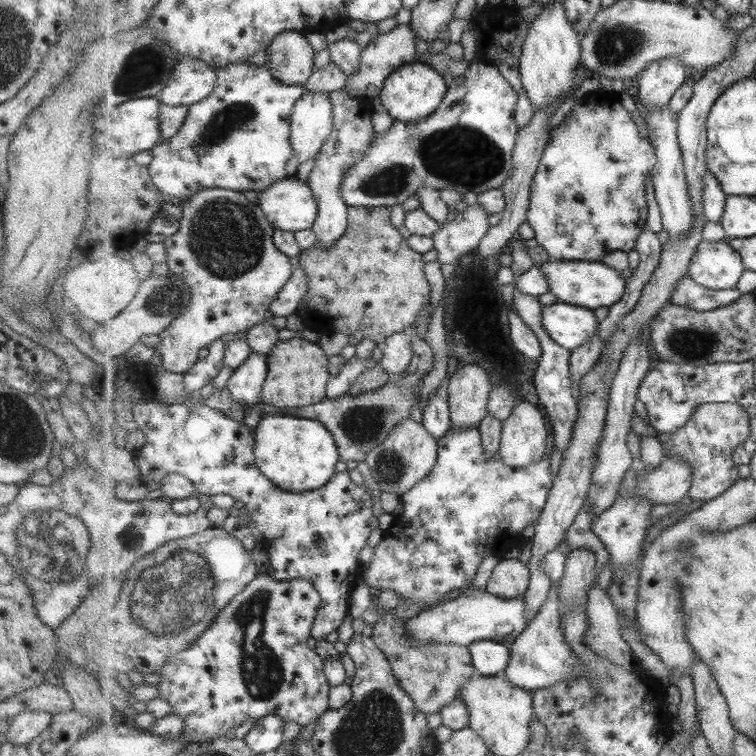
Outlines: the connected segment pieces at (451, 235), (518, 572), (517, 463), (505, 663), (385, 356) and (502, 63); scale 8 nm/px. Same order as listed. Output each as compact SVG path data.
M465 194L468 205L455 219L445 223L433 236L433 248L438 254L440 264L452 264L478 250L485 235L492 226L489 226L489 213L479 203L478 194Z
M501 558L494 567L486 589L502 599L523 597L530 586L530 568L517 559Z
M519 403L504 421L501 458L511 468L527 468L541 462L547 452L547 420L543 412L529 404Z
M483 640L468 646L473 666L480 676L498 676L510 665L511 649L501 642Z
M409 330L389 337L380 348L382 358L379 364L391 377L405 373L415 357L413 338Z
M498 5L495 7L485 7L474 17L470 19L468 31L475 37L476 49L479 54L478 59L487 61L499 68L501 74L515 87L519 93L518 105L515 110L515 120L520 128L525 128L531 124L535 116L535 105L533 104L527 90L522 83L522 74L520 73L520 61L522 58L522 49L526 42L530 29L535 22L534 18L527 18L519 14L515 6Z

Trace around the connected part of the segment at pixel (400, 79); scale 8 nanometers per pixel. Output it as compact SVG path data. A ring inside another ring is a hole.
M415 62L403 65L399 70L395 70L391 76L387 76L380 98L393 121L418 124L421 120L430 118L431 114L439 108L439 104L443 102L449 89L444 75L437 72L432 66Z

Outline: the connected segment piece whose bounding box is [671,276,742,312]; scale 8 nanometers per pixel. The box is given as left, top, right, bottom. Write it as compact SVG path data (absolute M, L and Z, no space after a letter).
M685 276L678 283L673 293L671 304L707 312L723 306L729 306L735 300L739 300L741 295L741 291L737 288L713 290L701 286L691 277Z

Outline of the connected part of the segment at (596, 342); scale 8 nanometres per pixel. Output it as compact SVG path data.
M599 332L589 342L585 342L583 346L572 350L570 372L576 389L582 384L582 379L594 370L604 350L603 340L601 340Z

